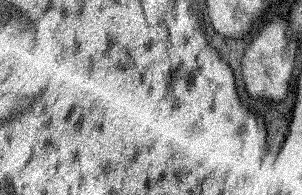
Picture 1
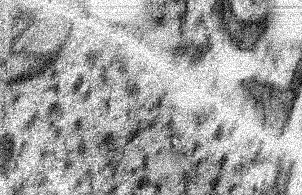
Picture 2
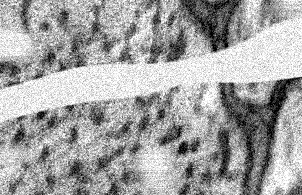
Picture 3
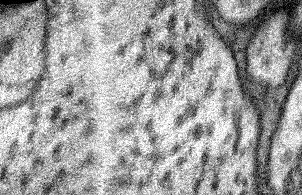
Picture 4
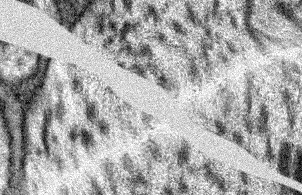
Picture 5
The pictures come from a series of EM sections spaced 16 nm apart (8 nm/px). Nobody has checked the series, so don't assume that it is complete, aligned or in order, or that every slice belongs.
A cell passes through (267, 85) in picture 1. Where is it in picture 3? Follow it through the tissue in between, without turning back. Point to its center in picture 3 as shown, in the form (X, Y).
(251, 19)

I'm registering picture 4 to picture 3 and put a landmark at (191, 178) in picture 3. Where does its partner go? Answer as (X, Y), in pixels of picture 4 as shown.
(206, 166)

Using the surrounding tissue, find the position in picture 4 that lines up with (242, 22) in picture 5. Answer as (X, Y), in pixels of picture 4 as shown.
(54, 63)

